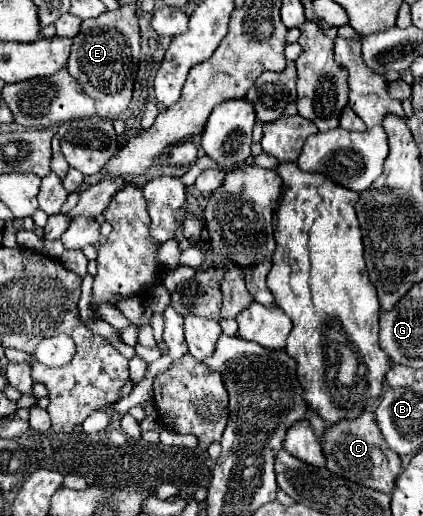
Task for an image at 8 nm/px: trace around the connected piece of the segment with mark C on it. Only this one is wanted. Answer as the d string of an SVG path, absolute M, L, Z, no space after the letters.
M364 412L364 416L352 422L342 422L326 428L324 438L320 442L326 456L326 468L330 472L336 472L338 476L344 476L352 482L364 484L384 494L392 492L394 480L402 470L402 460L396 452L388 448L388 444L384 444L384 436L376 424L374 412Z

